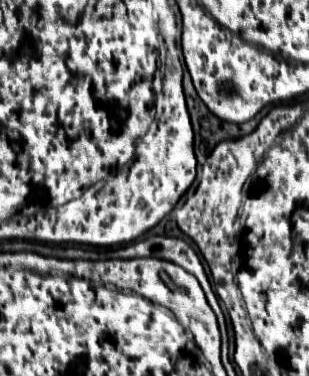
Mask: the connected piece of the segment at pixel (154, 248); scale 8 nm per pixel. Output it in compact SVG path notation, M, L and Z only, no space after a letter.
M148 237L148 239L142 239L142 241L136 241L136 243L122 247L122 259L134 259L134 257L168 259L168 261L184 267L188 273L196 275L196 279L200 281L200 285L206 293L210 307L218 315L218 321L222 321L220 325L224 325L224 315L218 305L218 297L216 297L216 293L212 293L212 287L208 283L208 277L204 273L204 267L200 263L196 251L186 241L176 239L176 237Z

